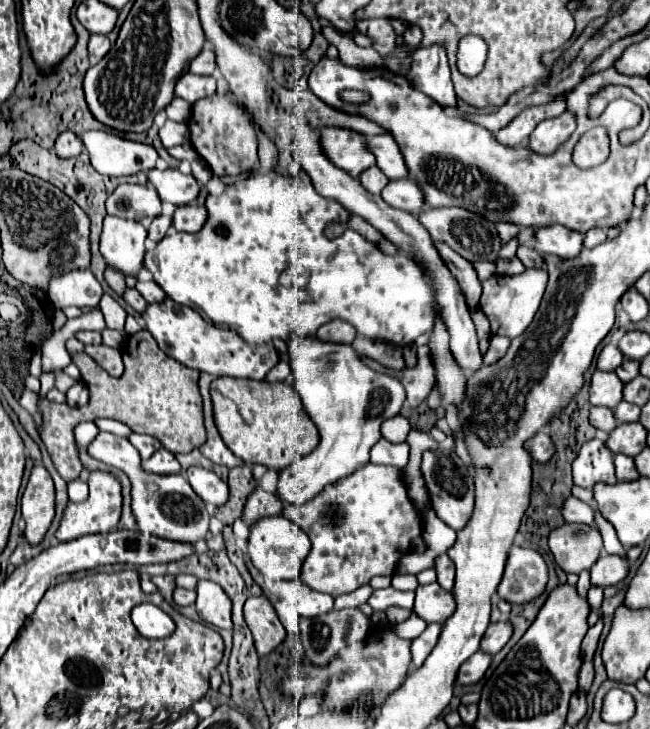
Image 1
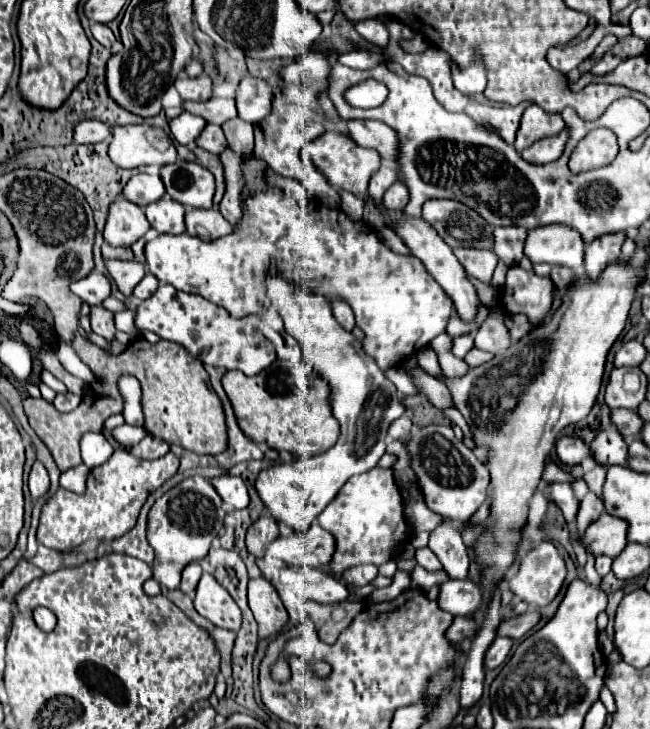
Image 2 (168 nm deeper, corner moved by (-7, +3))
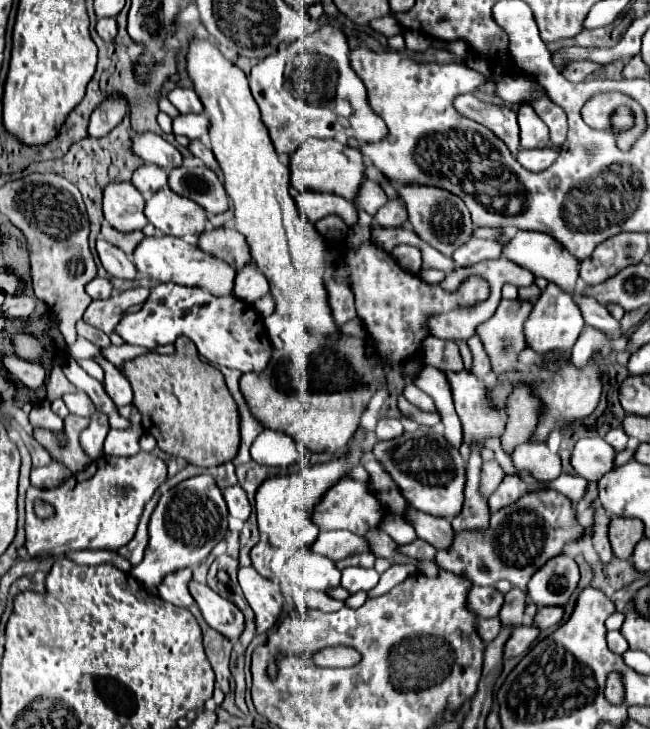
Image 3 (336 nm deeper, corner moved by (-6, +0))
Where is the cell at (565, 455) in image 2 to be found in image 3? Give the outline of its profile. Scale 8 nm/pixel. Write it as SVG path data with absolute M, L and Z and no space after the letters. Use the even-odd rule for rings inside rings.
M589 437L575 443L571 453L571 465L577 475L589 481L599 481L605 473L611 471L613 457L615 449L611 445L607 445L601 437Z

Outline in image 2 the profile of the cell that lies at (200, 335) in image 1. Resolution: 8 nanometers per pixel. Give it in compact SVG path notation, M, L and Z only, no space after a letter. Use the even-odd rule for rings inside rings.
M160 284L158 290L134 312L134 326L138 332L150 330L164 340L182 344L204 364L222 366L226 370L242 370L248 376L262 372L276 360L274 344L264 338L256 324L260 324L260 318L256 316L232 318L228 310L208 302L206 298L176 290L168 284Z

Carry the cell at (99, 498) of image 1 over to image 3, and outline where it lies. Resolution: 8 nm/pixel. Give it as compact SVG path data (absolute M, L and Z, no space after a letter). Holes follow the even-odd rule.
M141 451L135 457L95 459L87 469L75 473L55 489L29 487L25 523L27 553L31 557L57 557L86 549L119 549L127 545L135 535L145 503L165 479L167 465L153 453ZM35 501L49 503L53 515L45 519L37 517Z

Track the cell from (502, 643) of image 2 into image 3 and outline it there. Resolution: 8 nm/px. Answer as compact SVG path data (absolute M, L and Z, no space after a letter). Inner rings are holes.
M521 625L521 627L517 627L517 629L511 633L511 637L507 639L507 643L505 643L503 657L509 659L509 657L515 657L515 655L525 653L525 651L537 641L537 635L539 635L539 631L537 631L535 627L531 627L531 625Z

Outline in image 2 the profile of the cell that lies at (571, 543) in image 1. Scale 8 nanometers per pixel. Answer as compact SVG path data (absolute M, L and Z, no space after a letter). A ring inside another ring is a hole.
M602 512L602 516L588 526L586 536L582 538L582 544L586 546L586 550L598 554L608 554L612 558L616 558L628 544L626 540L628 534L628 522L622 518L616 518L608 512Z

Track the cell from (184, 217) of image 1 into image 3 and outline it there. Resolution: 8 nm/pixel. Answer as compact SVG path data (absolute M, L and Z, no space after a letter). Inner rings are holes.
M207 225L207 229L197 235L197 247L205 253L223 259L237 271L251 261L251 253L245 243L245 237L235 229L227 229L227 227L211 229Z

